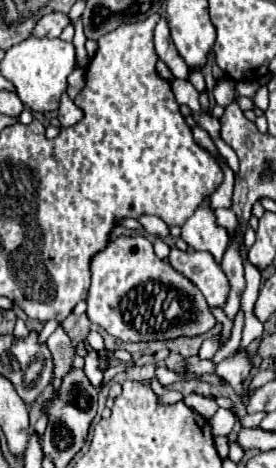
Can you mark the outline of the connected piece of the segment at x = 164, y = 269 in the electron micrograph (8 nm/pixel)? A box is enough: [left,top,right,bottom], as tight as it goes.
[88,236,216,342]

